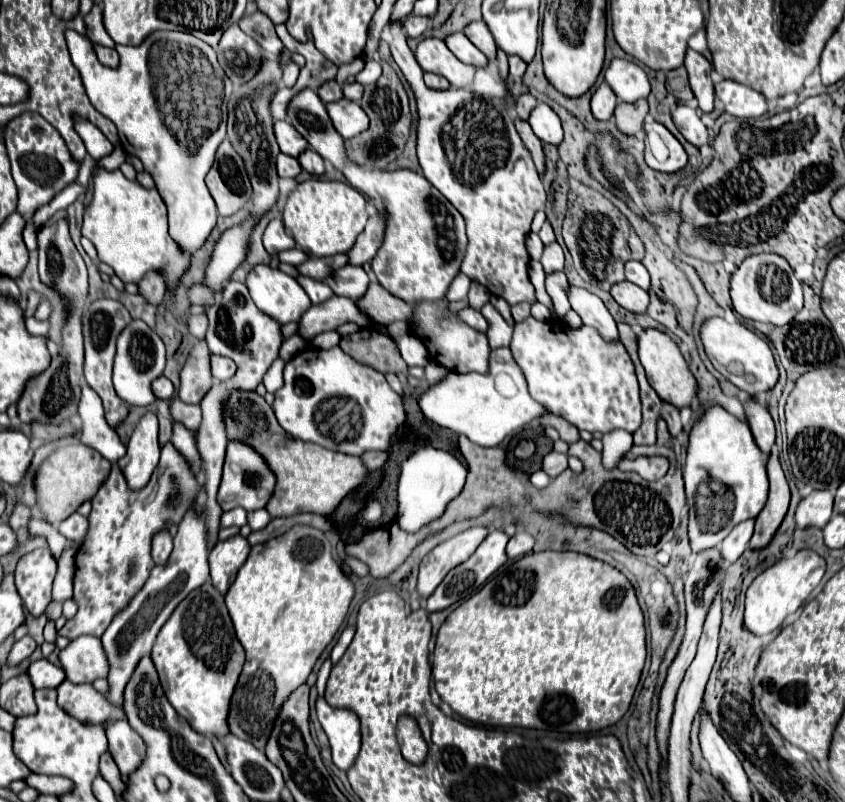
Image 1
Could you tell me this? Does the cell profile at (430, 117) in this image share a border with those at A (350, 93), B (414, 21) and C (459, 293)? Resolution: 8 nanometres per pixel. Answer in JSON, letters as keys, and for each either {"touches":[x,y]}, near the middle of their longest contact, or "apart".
{"A":"apart","B":{"touches":[404,31]},"C":{"touches":[465,275]}}

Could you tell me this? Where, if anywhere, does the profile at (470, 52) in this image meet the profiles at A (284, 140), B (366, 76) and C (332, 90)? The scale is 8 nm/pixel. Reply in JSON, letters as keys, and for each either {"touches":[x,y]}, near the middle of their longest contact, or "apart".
{"A":"apart","B":"apart","C":"apart"}

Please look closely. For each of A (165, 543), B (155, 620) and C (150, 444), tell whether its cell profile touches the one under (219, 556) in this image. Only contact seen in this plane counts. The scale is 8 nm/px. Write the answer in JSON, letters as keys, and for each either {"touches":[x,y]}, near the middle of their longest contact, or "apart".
{"A":"apart","B":{"touches":[208,562]},"C":"apart"}

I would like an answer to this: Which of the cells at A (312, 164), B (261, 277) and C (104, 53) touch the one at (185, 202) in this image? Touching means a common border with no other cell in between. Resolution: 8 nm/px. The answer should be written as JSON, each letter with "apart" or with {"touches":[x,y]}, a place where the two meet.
{"A":"apart","B":"apart","C":{"touches":[103,63]}}

